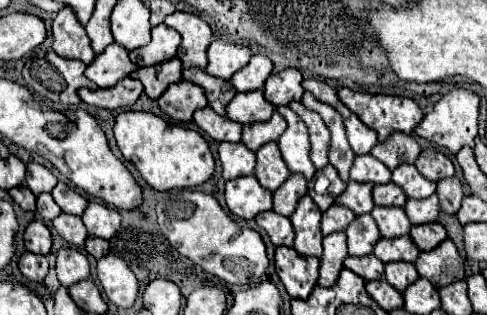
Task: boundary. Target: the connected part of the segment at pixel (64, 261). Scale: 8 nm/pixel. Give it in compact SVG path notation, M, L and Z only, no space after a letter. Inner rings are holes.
M60 248L56 258L56 274L62 286L72 286L90 276L88 258L76 248Z

